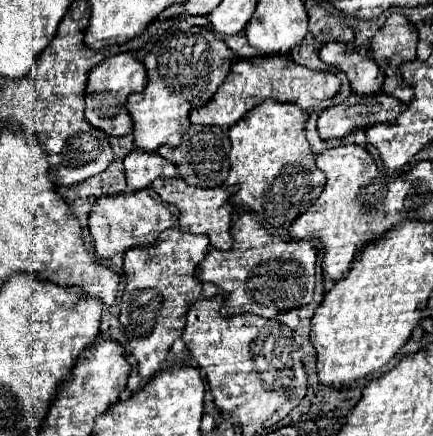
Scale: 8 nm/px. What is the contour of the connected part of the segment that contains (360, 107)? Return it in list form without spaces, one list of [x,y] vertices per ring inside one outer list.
[[[385,92],[375,96],[351,94],[345,102],[325,108],[317,120],[317,130],[327,146],[337,146],[355,128],[369,128],[371,124],[393,122],[401,112],[401,102]]]

